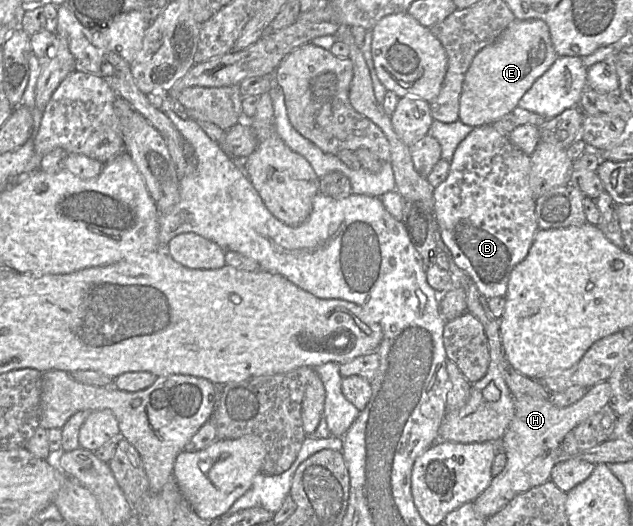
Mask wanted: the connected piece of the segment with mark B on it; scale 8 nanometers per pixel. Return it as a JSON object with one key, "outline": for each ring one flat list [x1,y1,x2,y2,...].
{"outline":[[492,125,479,126,474,128,467,137,458,145,453,159,450,162,450,170,447,178,434,189,434,212,441,238,451,252,454,262,463,270,475,283,478,291,486,298,504,297,507,293,507,285,513,268,526,258,533,243,535,234,539,230,534,200,530,185,530,156,515,147,509,140,508,135,497,131]]}

